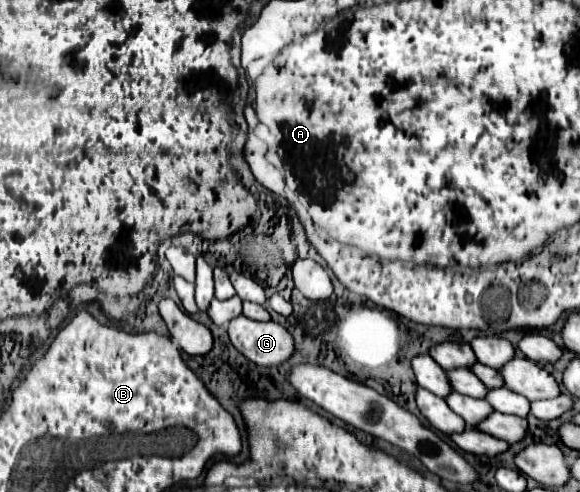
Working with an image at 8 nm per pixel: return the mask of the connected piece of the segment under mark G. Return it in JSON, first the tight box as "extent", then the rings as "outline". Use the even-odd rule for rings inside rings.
{"extent":[228,315,294,367],"outline":[[[244,315],[236,317],[228,325],[232,345],[250,361],[262,367],[280,365],[294,351],[292,335],[274,321],[252,321]]]}

